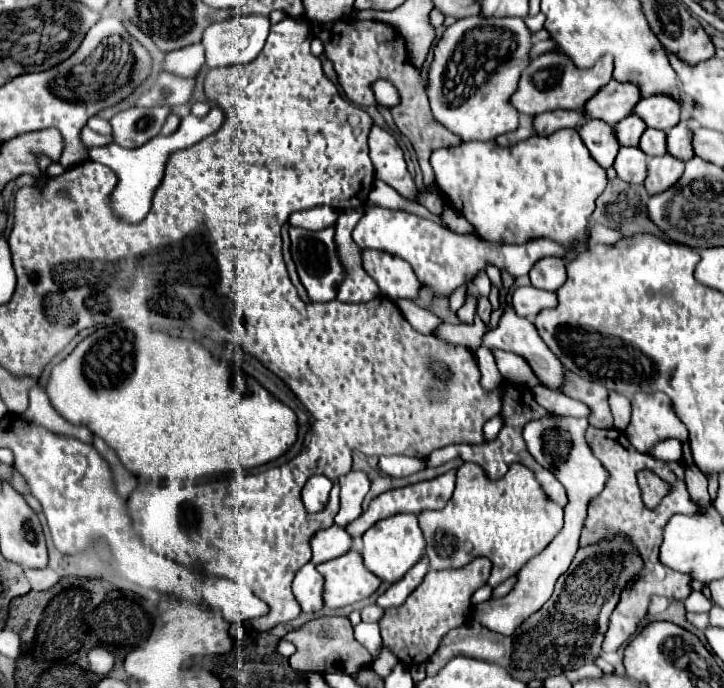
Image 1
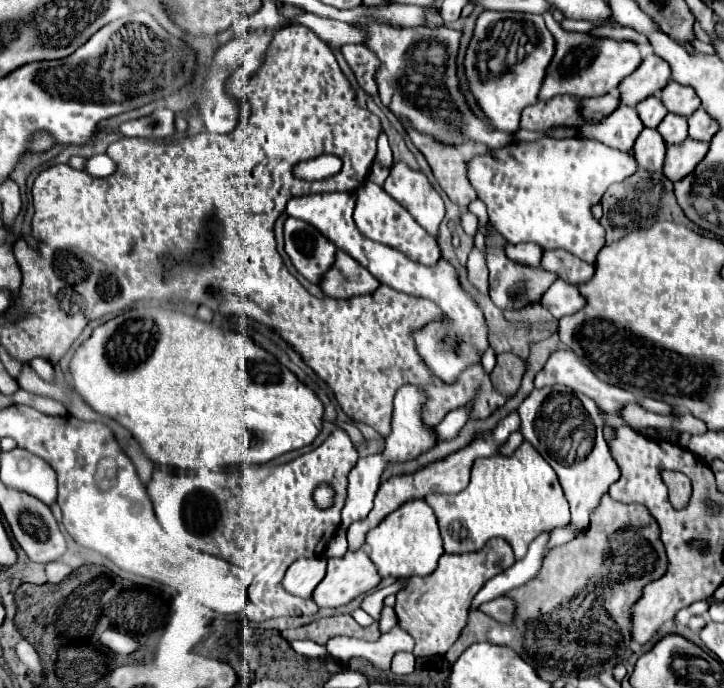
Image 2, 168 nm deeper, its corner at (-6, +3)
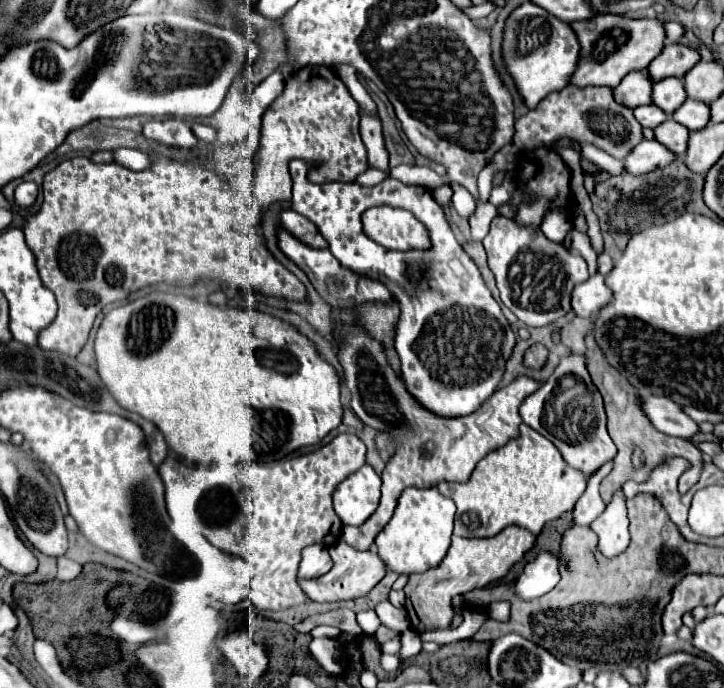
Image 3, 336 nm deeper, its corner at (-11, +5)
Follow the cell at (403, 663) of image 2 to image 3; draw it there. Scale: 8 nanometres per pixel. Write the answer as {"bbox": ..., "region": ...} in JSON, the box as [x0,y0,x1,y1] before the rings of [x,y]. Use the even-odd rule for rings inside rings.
{"bbox":[399,629,421,663],"region":[[[407,629],[401,633],[401,649],[399,649],[399,659],[401,663],[409,661],[411,657],[419,655],[421,651],[421,639],[419,633],[415,629]]]}

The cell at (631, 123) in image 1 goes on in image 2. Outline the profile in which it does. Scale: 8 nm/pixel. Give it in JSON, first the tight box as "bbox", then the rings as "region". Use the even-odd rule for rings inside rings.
{"bbox":[636,95,668,127],"region":[[[650,95],[648,99],[642,99],[636,109],[638,109],[638,115],[640,115],[642,123],[646,123],[646,127],[658,127],[660,121],[668,113],[666,107],[662,105],[660,97],[656,97],[656,95]]]}

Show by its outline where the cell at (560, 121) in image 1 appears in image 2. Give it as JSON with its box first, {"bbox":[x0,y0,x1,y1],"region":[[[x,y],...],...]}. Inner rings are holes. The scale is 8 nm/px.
{"bbox":[582,93,620,119],"region":[[[606,93],[594,99],[584,99],[582,101],[582,115],[584,119],[604,119],[608,117],[616,107],[620,105],[620,95],[618,93]]]}

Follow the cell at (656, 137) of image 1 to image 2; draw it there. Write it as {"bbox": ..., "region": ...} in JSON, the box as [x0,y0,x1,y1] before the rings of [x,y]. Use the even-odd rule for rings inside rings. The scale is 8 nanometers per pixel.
{"bbox":[658,113,688,145],"region":[[[668,113],[658,125],[658,131],[662,131],[662,137],[668,145],[682,143],[688,137],[688,119],[676,113]]]}

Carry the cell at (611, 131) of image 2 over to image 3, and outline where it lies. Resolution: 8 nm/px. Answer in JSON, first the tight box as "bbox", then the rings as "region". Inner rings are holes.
{"bbox":[633,105,667,129],"region":[[[655,105],[637,107],[633,113],[635,113],[635,119],[639,121],[639,125],[649,127],[649,129],[655,129],[659,123],[663,123],[667,119],[667,115],[659,107],[655,107]]]}

